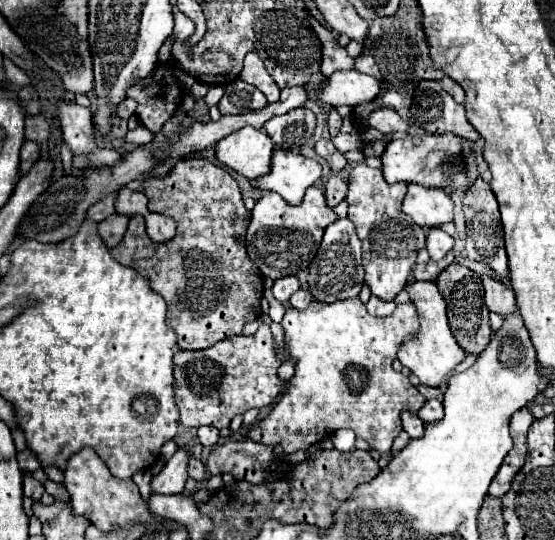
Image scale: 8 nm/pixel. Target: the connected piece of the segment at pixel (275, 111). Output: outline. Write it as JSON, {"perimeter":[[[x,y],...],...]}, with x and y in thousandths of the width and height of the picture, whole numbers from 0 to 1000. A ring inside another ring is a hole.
{"perimeter":[[[514,161],[506,169],[506,183],[499,191],[485,191],[477,202],[441,209],[441,213],[402,213],[395,224],[362,228],[341,213],[330,213],[330,206],[319,206],[319,213],[312,213],[312,220],[305,220],[305,228],[297,228],[297,235],[290,235],[290,243],[276,254],[272,265],[247,272],[236,283],[225,283],[207,306],[182,309],[182,313],[153,313],[146,328],[114,324],[110,331],[92,339],[88,350],[81,357],[74,357],[59,372],[52,391],[41,398],[41,406],[34,413],[31,439],[67,443],[74,450],[106,450],[110,443],[124,443],[146,420],[150,402],[153,402],[157,387],[164,383],[164,376],[182,372],[186,361],[211,357],[218,346],[225,346],[240,331],[261,335],[272,328],[297,328],[330,291],[387,269],[395,257],[409,254],[413,246],[420,246],[441,231],[456,231],[459,239],[470,239],[477,231],[477,224],[485,224],[488,217],[517,209],[535,198],[546,198],[550,187],[553,187],[553,172],[546,161]]]}

